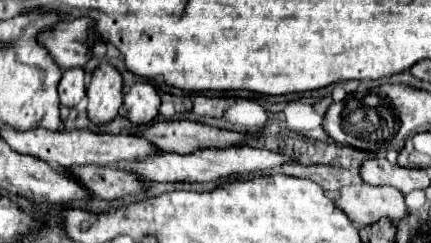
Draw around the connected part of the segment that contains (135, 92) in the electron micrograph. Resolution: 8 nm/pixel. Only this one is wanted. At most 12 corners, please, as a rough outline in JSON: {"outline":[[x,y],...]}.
{"outline":[[136,82],[124,96],[134,126],[158,116],[160,96],[150,82]]}

